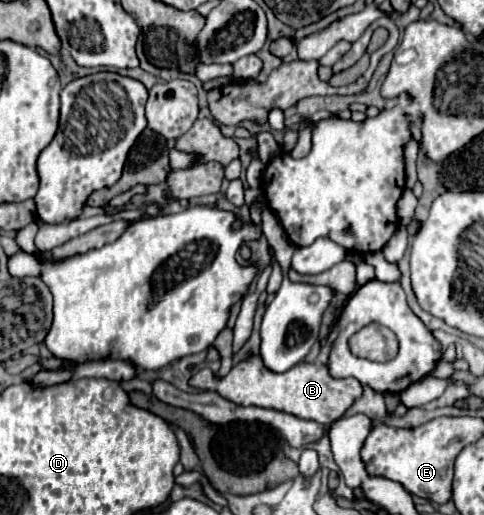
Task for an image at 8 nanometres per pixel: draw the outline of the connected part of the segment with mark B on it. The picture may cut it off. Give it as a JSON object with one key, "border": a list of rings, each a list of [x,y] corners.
{"border":[[[253,356],[249,360],[239,362],[231,368],[231,372],[225,378],[217,378],[211,370],[199,370],[193,374],[191,386],[203,388],[203,390],[217,390],[227,400],[241,404],[241,406],[261,406],[261,408],[273,408],[287,414],[293,414],[303,420],[315,420],[319,424],[333,424],[339,420],[351,404],[363,394],[363,386],[357,378],[333,378],[329,370],[323,364],[309,364],[299,362],[291,370],[283,374],[269,372],[259,356]]]}

